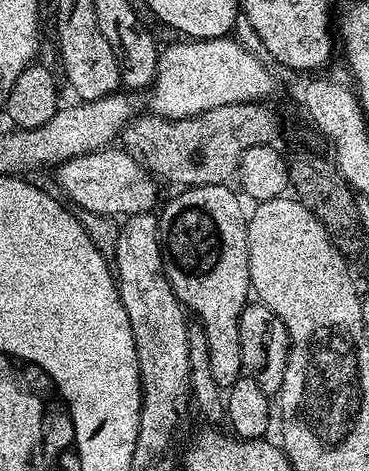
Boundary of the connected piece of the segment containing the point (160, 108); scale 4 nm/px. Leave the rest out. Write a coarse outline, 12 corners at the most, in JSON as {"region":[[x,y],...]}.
{"region":[[232,38],[168,43],[151,112],[266,101],[275,76]]}

